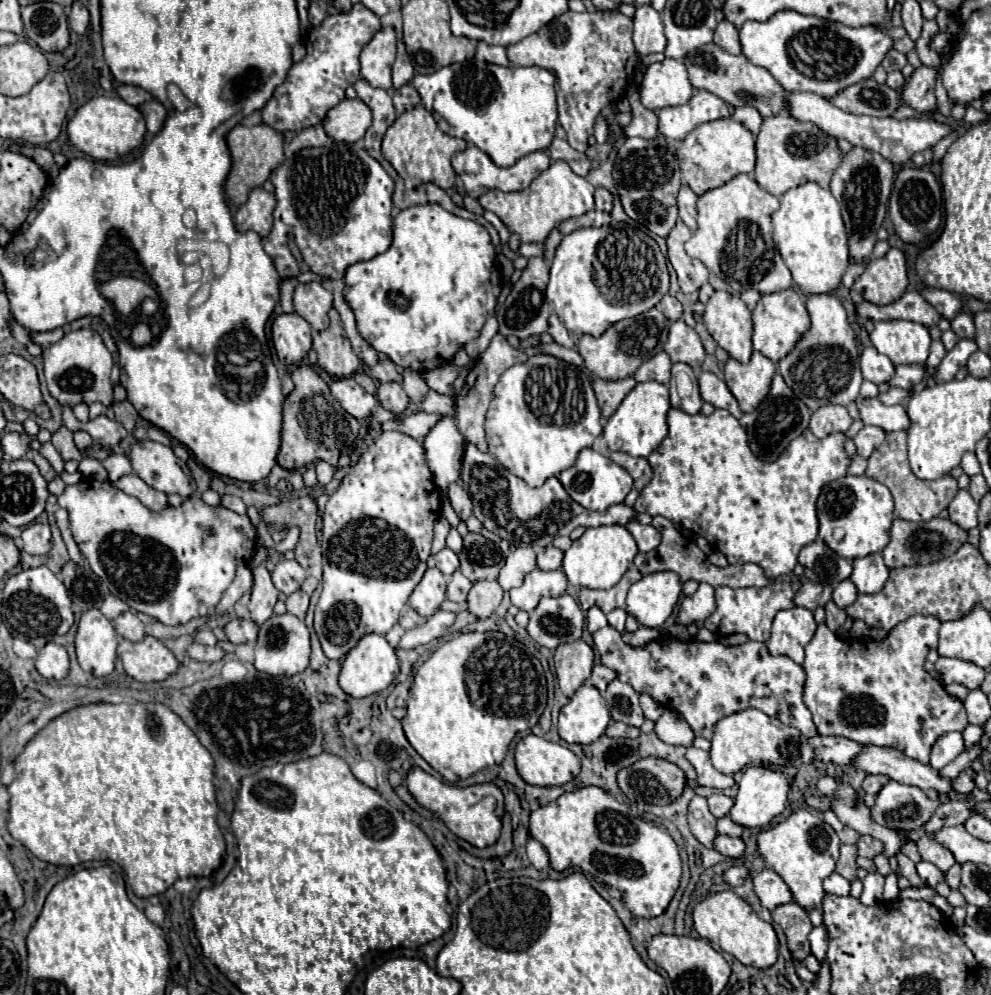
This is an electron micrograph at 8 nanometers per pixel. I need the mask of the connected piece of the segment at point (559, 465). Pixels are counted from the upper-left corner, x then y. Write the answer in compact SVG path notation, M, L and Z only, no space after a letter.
M534 354L522 364L508 368L496 388L486 412L488 452L522 478L528 486L542 486L550 476L576 462L582 448L602 434L600 408L592 390L590 374L550 354Z

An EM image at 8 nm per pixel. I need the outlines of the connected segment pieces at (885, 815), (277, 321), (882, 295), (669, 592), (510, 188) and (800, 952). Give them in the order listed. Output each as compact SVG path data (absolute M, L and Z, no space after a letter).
M890 780L890 782L880 790L880 794L876 796L876 804L874 804L874 808L872 808L872 818L874 818L878 824L888 826L888 828L914 830L914 828L924 826L924 824L930 820L930 816L934 814L937 807L946 801L947 798L944 796L940 796L936 801L930 800L924 790L920 790L920 788L916 788L916 786L906 786L906 784L900 784L900 782Z
M280 314L272 322L272 342L278 354L278 360L284 364L298 364L308 356L312 348L312 328L310 324L294 314Z
M890 248L890 252L880 260L870 260L864 274L852 286L852 290L860 292L864 300L872 304L890 304L898 300L906 288L906 258L896 248Z
M656 572L632 584L626 598L626 614L634 616L640 626L658 628L666 624L672 608L680 598L682 586L674 572Z
M468 146L466 150L458 152L456 156L452 156L452 168L454 172L458 174L458 178L464 182L464 188L468 192L468 196L472 198L480 198L484 192L492 190L492 188L498 188L502 192L518 192L518 190L526 190L530 186L530 182L540 174L544 172L546 168L550 166L550 158L546 152L532 152L524 158L520 158L514 166L508 166L508 168L500 168L496 166L488 154L484 154L482 150L478 150L476 146Z
M790 902L790 904L776 906L772 910L772 920L784 930L792 958L798 962L804 962L804 958L810 954L808 934L812 930L808 912L800 908L796 902Z

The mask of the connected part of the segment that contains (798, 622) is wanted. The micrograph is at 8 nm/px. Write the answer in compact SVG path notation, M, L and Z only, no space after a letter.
M802 606L788 608L776 614L770 640L766 642L772 656L788 656L796 664L804 662L804 648L816 634L814 612Z

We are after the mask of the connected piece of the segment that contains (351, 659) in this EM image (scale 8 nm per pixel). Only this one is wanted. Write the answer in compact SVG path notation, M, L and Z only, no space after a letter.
M366 634L346 656L340 672L340 686L354 698L364 698L388 688L400 674L400 660L396 650L380 634Z

